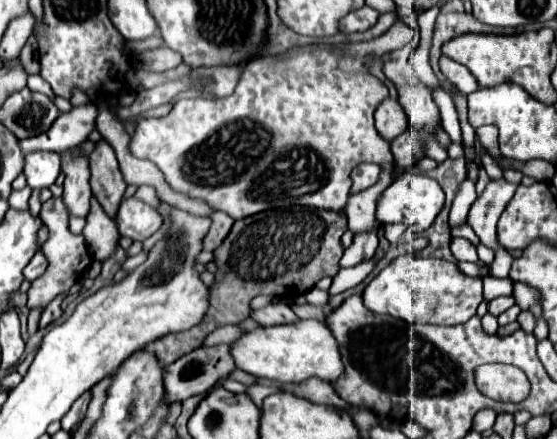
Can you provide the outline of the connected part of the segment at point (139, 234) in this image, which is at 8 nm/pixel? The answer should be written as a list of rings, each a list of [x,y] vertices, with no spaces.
[[[137,197],[125,199],[117,213],[119,233],[133,241],[145,241],[161,227],[161,223],[163,223],[161,215],[151,205],[143,203]]]

